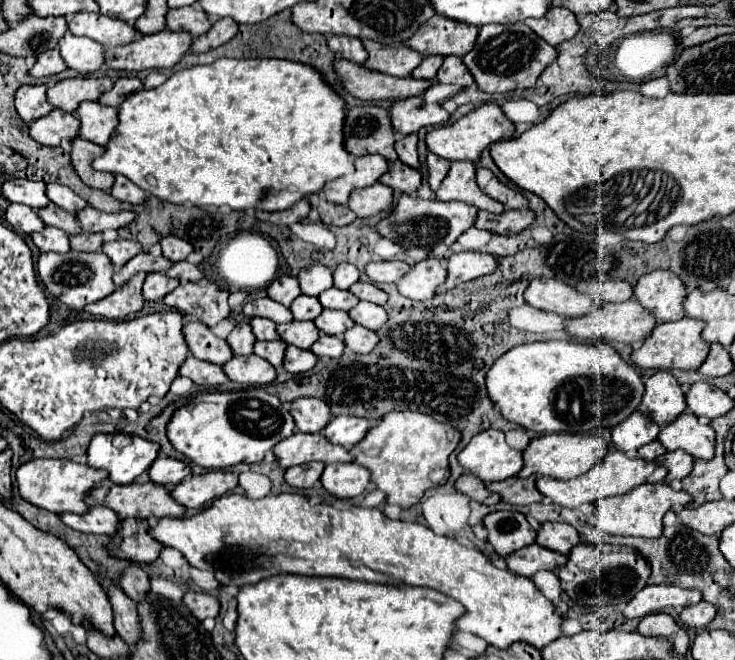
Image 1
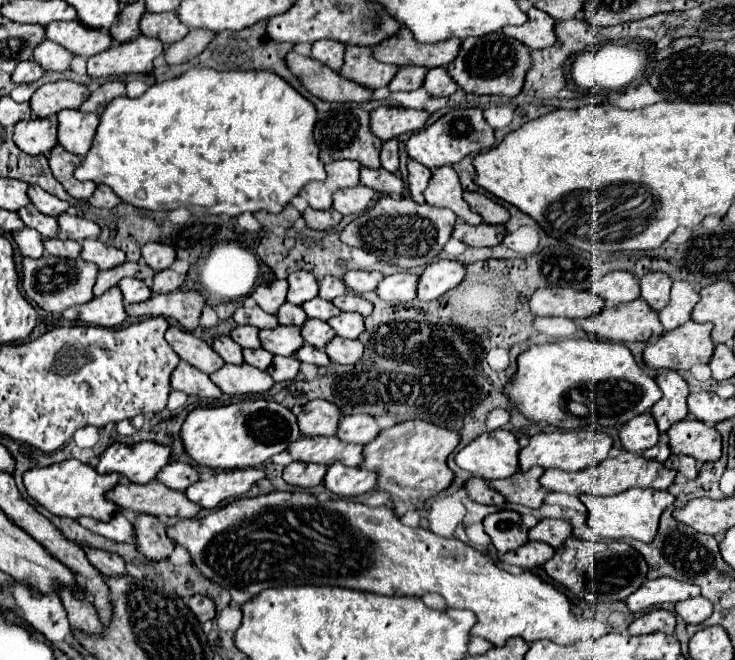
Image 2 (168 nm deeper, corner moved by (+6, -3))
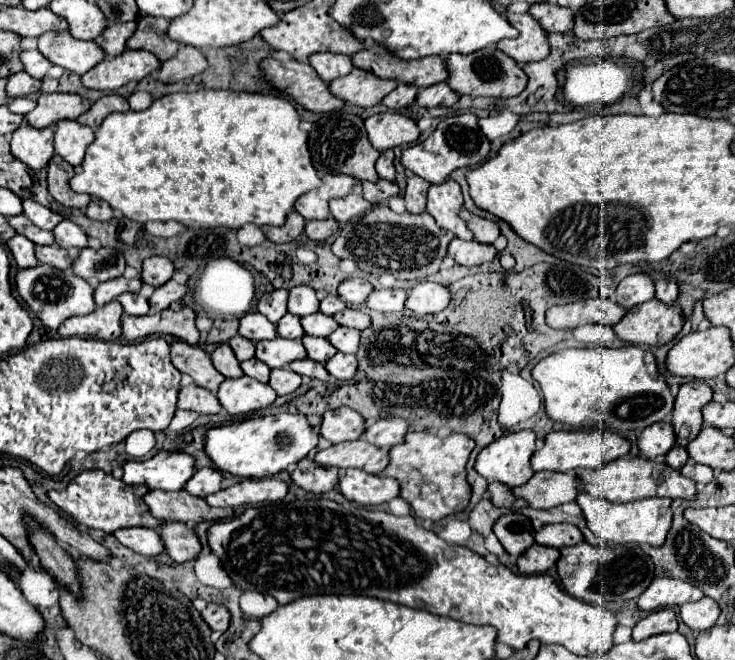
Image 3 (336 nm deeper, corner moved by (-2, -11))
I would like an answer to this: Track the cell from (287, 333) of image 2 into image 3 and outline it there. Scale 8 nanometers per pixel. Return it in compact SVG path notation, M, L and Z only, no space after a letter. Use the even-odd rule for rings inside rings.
M273 338L265 342L257 342L255 358L265 362L269 368L283 368L289 362L307 358L307 352L301 340L287 340L287 338Z

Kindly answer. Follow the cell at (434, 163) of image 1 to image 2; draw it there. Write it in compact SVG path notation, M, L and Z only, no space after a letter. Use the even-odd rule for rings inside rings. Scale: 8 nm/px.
M409 160L407 164L407 170L409 170L409 192L411 192L411 198L419 204L425 202L425 188L427 188L427 182L431 178L431 170L425 168L423 164L417 164L415 160Z

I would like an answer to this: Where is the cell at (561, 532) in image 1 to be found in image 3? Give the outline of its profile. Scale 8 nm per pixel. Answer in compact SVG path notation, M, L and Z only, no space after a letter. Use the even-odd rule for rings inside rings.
M545 524L539 532L535 532L535 542L543 544L543 546L551 546L551 548L563 548L563 546L555 546L555 544L575 546L575 544L583 542L583 534L573 524Z

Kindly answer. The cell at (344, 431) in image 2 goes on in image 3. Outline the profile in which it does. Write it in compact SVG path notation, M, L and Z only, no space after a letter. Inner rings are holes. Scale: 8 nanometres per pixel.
M389 416L389 418L383 418L383 420L375 422L373 426L369 426L363 432L363 440L371 442L379 448L391 448L391 446L405 442L407 430L409 430L407 420L397 418L397 416Z

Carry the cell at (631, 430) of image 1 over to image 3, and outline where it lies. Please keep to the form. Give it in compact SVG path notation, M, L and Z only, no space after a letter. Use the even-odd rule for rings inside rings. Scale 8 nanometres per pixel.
M655 422L639 434L639 450L651 460L665 456L673 446L675 446L675 432L671 422Z

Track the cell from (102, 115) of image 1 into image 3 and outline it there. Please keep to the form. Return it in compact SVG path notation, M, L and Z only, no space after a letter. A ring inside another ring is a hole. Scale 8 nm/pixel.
M59 120L55 124L55 152L69 162L71 166L79 166L83 162L85 150L95 138L95 132L89 126L83 126L75 120Z

